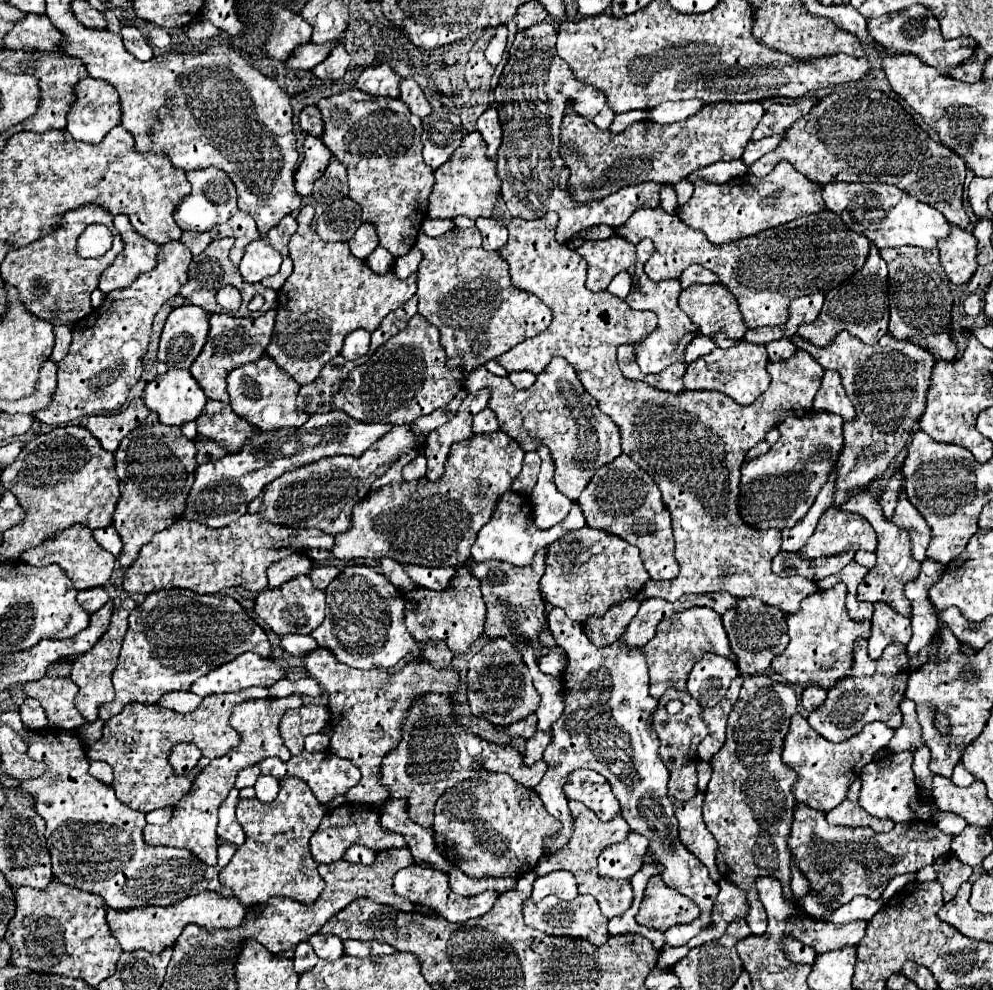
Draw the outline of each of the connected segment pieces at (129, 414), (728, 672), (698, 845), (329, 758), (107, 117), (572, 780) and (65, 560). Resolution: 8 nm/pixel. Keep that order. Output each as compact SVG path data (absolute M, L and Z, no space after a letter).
M138 397L134 399L124 411L116 411L110 415L92 415L88 417L86 429L100 441L100 445L106 451L116 451L118 443L146 417L150 415L150 409L146 403Z
M706 651L700 661L696 661L696 667L692 667L686 689L702 707L714 707L726 695L736 675L738 667L734 661Z
M698 791L698 795L694 799L682 803L676 809L678 833L680 833L680 841L686 845L686 849L692 851L708 867L710 877L718 883L722 877L714 863L718 847L716 847L716 839L712 837L712 833L704 827L702 801L704 801L704 793Z
M302 751L298 757L290 757L288 761L280 761L276 757L268 757L264 761L258 763L260 771L264 775L272 775L272 777L286 777L286 775L296 775L300 779L304 779L308 783L308 787L314 791L316 799L328 807L328 801L332 801L336 795L332 793L338 793L342 795L344 791L348 791L351 787L358 784L361 779L360 770L354 766L351 761L338 757L338 755L328 755L328 751L318 751L318 753L308 753L308 751Z
M82 79L76 85L76 103L68 113L68 133L86 143L98 143L120 123L120 101L116 89L106 81Z
M574 771L564 785L564 795L570 801L584 803L602 821L610 821L620 813L620 803L616 801L608 781L604 781L604 777L600 777L596 771Z
M72 525L72 527L64 529L60 535L56 535L54 539L46 541L44 545L22 553L22 561L30 563L30 565L36 565L36 567L58 563L66 571L66 575L72 579L72 583L78 591L92 589L92 587L102 587L110 579L112 569L116 565L116 559L96 543L96 539L92 537L92 531L84 525Z

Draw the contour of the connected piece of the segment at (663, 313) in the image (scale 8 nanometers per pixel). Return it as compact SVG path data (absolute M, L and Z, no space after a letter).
M642 239L636 245L636 281L638 281L638 289L632 289L630 295L626 297L626 303L632 309L646 309L656 313L658 317L658 325L652 333L648 333L642 341L634 343L634 353L636 353L636 361L638 367L644 375L648 373L660 373L662 369L666 369L668 365L676 363L676 361L684 361L684 349L686 345L698 335L698 327L690 321L690 317L686 317L686 313L678 307L678 295L682 291L678 281L650 281L644 273L644 263L652 257L654 253L654 241L652 239Z

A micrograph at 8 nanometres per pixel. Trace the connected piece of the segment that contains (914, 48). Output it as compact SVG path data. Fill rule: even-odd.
M910 5L904 11L898 11L898 13L892 13L892 15L882 15L878 19L870 19L868 29L870 29L870 35L878 43L882 43L890 53L896 53L896 51L898 53L904 53L904 51L914 53L914 55L920 57L920 61L934 67L942 75L948 75L948 69L952 69L952 65L960 65L960 61L966 61L976 51L976 42L972 37L949 41L942 39L936 17L924 5Z

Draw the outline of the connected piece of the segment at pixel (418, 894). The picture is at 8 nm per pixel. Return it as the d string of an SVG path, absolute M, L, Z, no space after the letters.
M416 863L400 869L394 875L394 891L400 897L412 901L414 905L426 905L426 907L436 909L444 919L448 919L452 923L464 923L468 919L486 915L492 909L492 905L496 903L496 897L498 897L498 893L492 893L492 891L478 893L476 897L460 897L460 895L452 893L452 889L448 885L448 875L446 873L440 873L436 869L424 869L422 865L416 865Z

